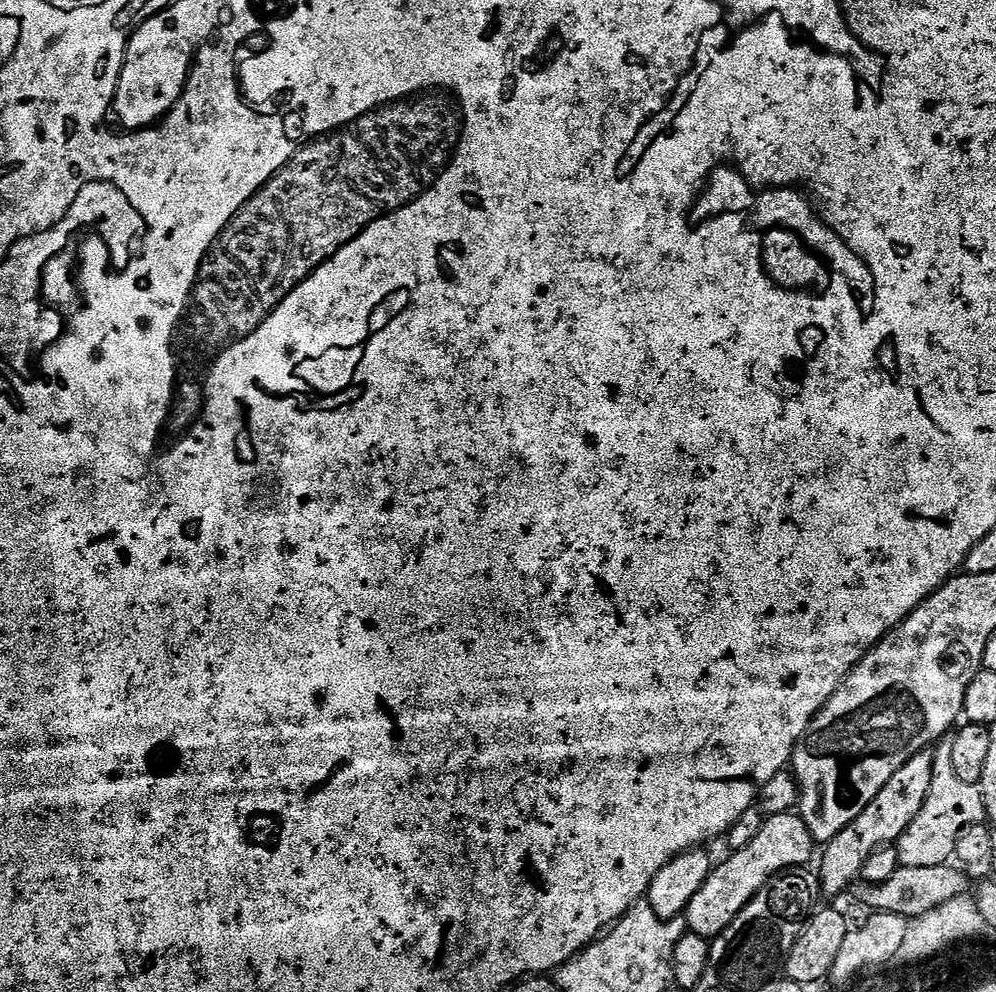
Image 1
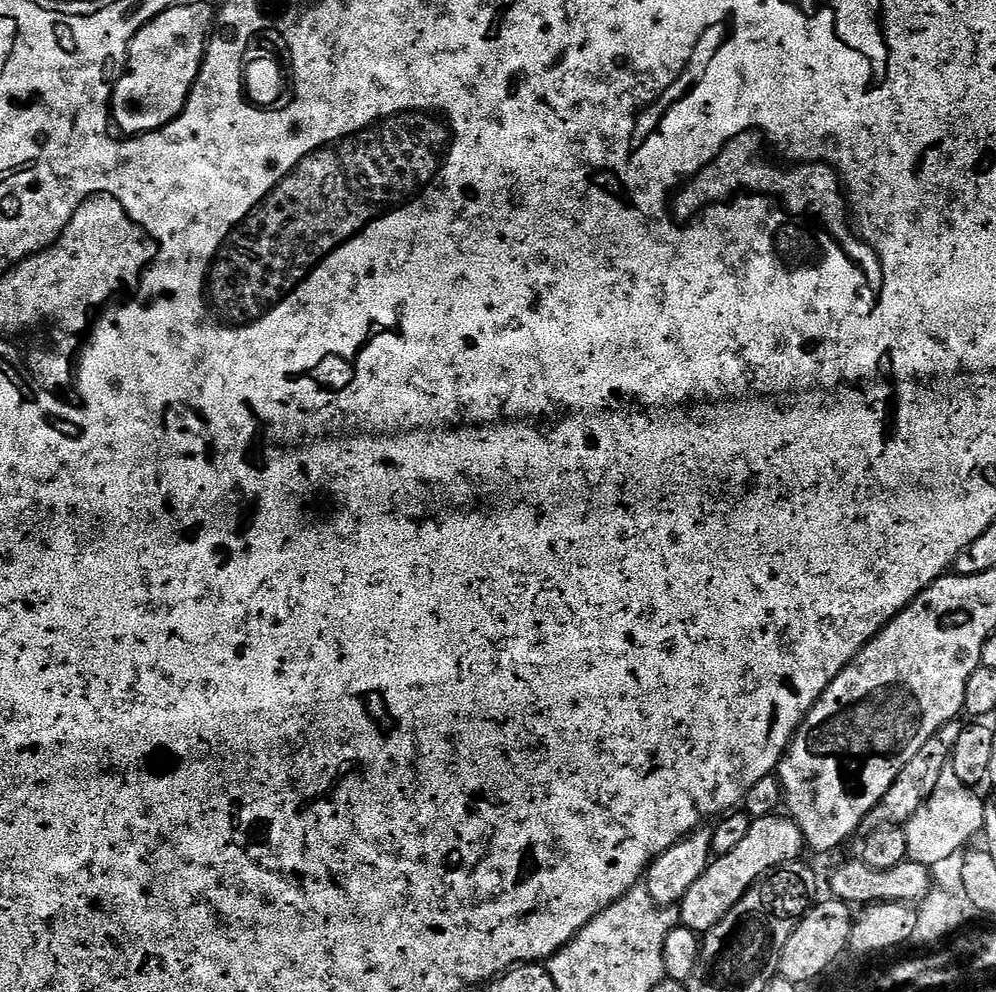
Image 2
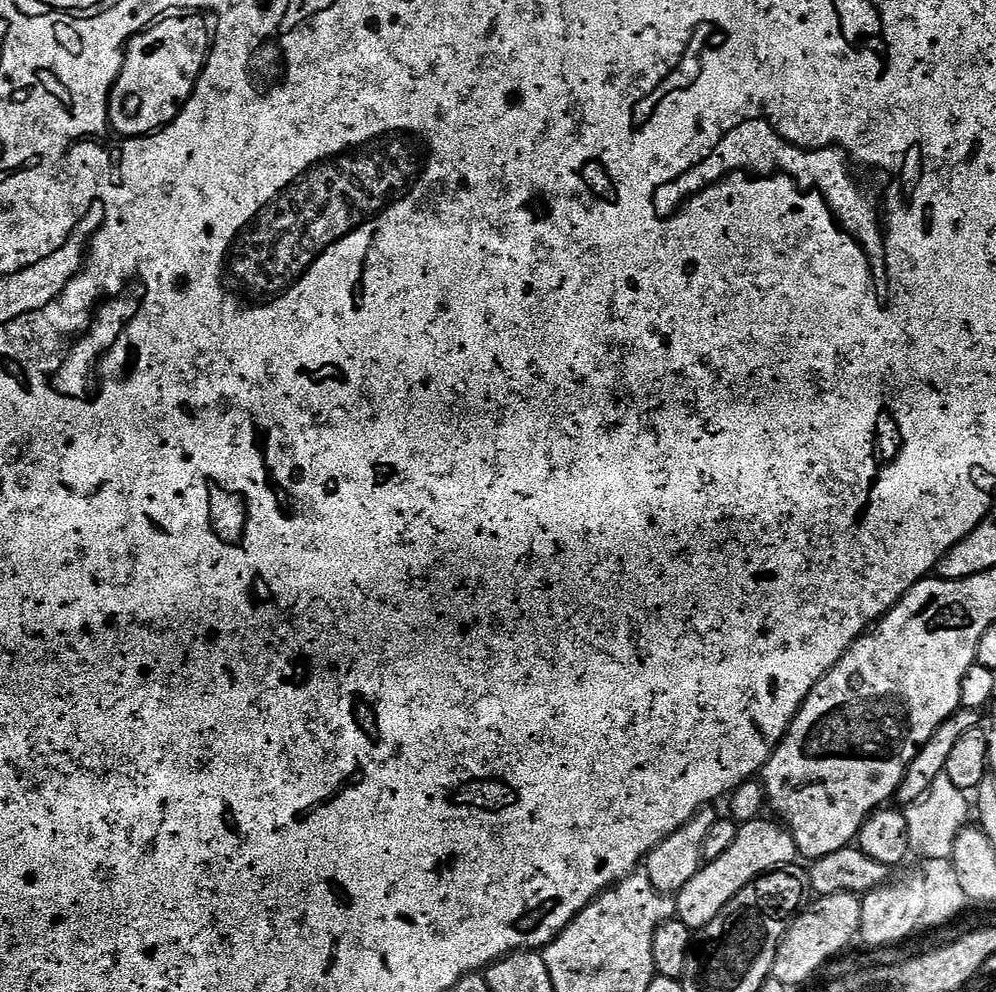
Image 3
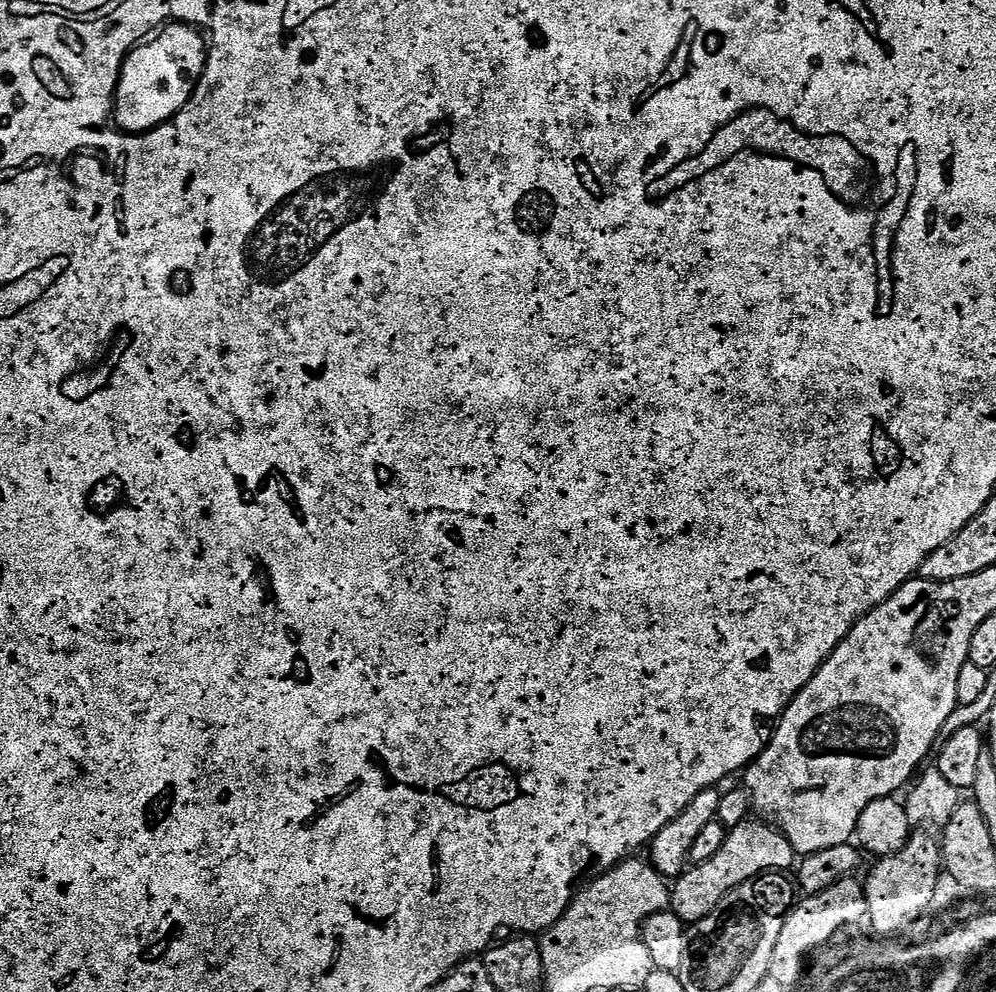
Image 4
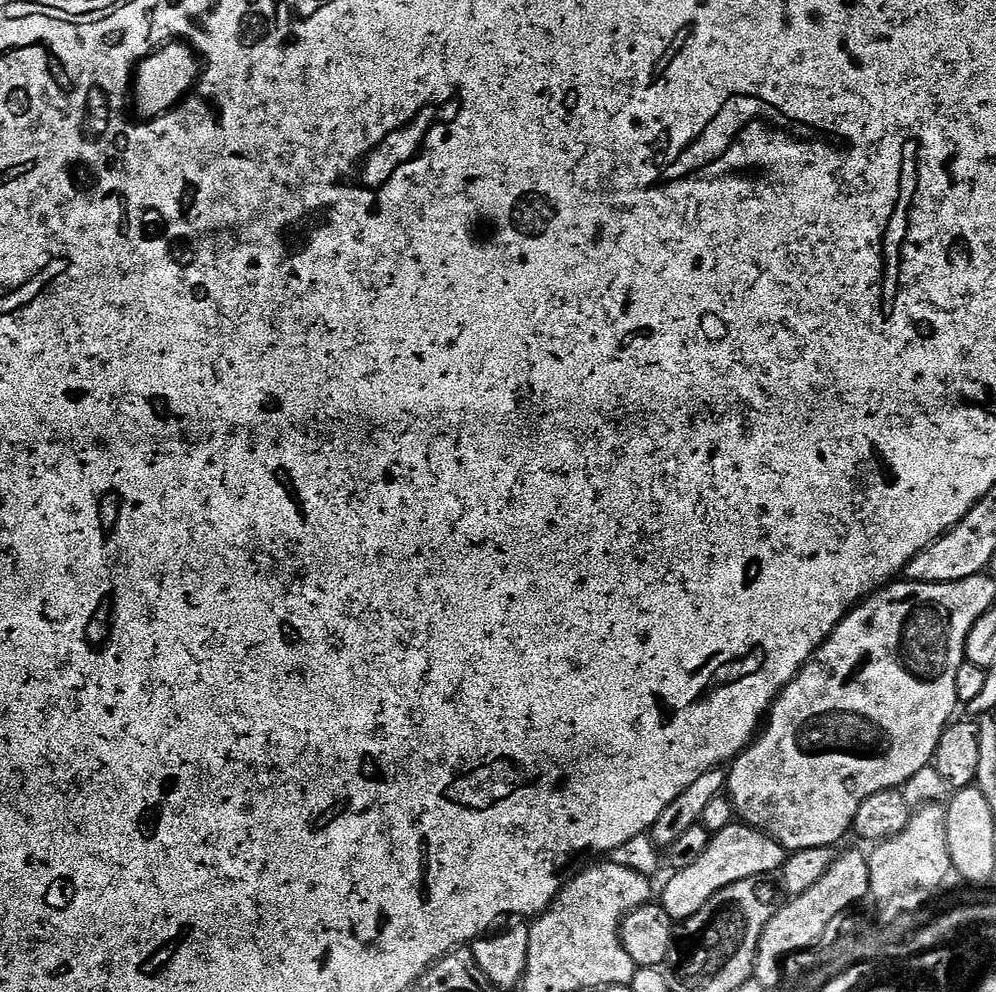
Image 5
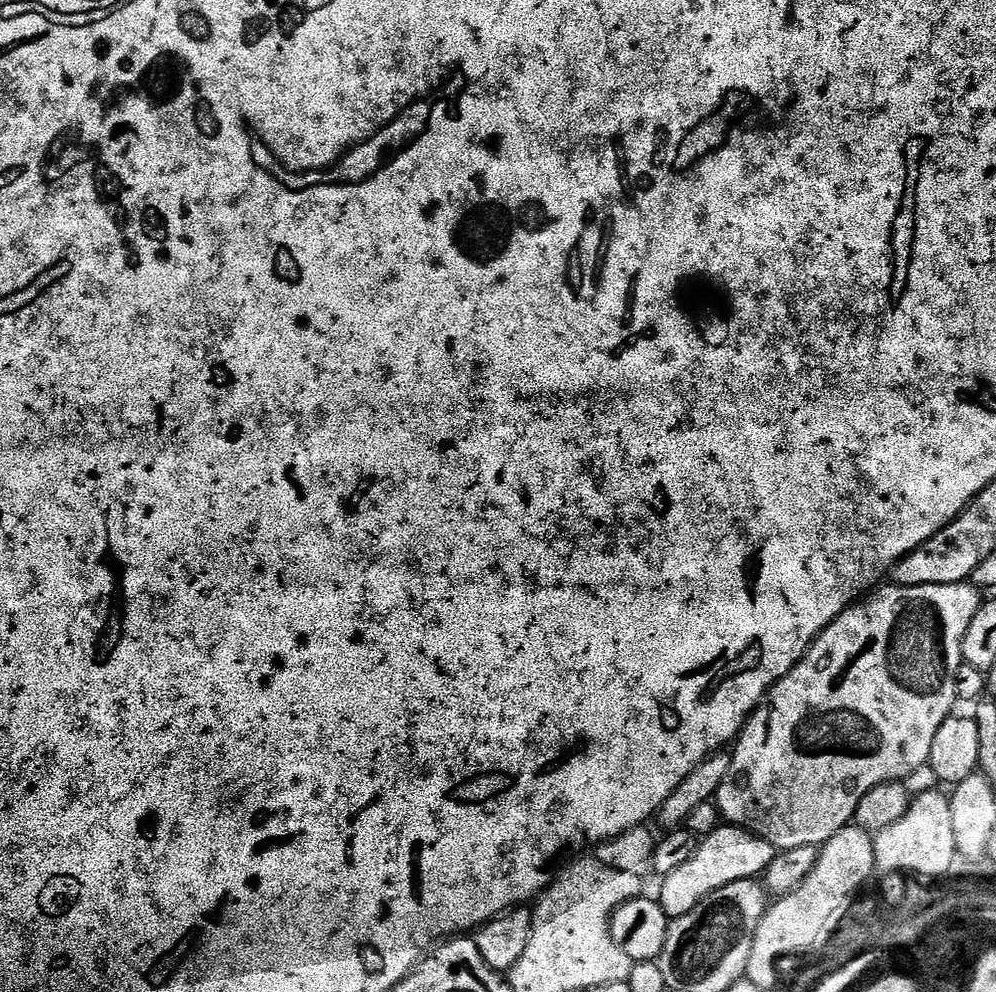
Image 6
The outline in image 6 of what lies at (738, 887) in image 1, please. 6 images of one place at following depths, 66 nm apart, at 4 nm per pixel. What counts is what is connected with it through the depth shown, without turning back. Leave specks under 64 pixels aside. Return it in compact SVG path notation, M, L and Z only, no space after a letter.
M735 826L718 827L709 836L701 839L700 846L694 858L690 858L690 862L682 862L678 870L659 881L658 899L662 910L669 918L690 914L694 906L701 904L710 894L722 890L722 886L730 886L730 882L739 880L763 877L776 854L777 849L763 836L756 836Z

